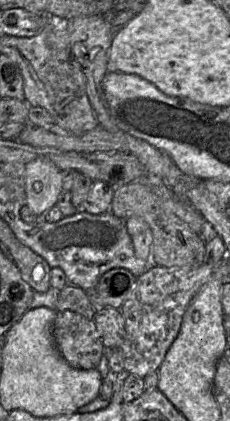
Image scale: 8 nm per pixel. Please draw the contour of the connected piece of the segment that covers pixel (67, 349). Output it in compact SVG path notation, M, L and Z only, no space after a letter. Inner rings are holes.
M69 310L57 312L52 327L54 343L70 366L76 369L97 369L100 360L106 356L106 348L102 343L94 320Z

